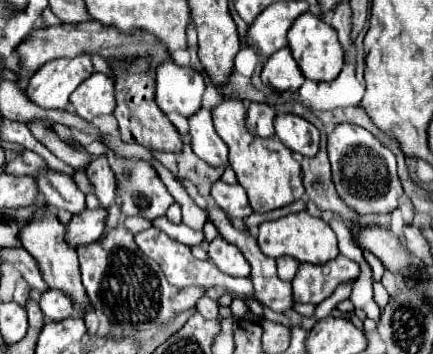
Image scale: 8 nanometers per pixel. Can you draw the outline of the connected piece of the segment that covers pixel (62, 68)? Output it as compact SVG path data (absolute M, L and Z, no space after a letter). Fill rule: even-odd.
M87 54L77 58L59 58L41 66L29 80L27 96L41 108L69 106L71 92L93 74L93 64Z

